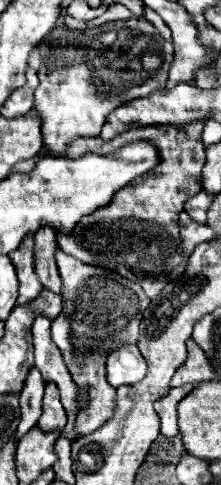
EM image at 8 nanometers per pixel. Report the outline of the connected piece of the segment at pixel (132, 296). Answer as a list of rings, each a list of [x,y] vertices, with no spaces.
[[[56,251],[56,263],[62,277],[62,313],[52,321],[52,341],[60,349],[72,379],[80,389],[88,389],[90,405],[76,417],[76,429],[80,435],[88,435],[102,427],[114,413],[116,389],[106,381],[106,359],[108,353],[120,345],[136,345],[138,323],[150,299],[144,295],[142,287],[130,279],[116,275],[114,271],[86,265],[68,257],[64,251]]]

